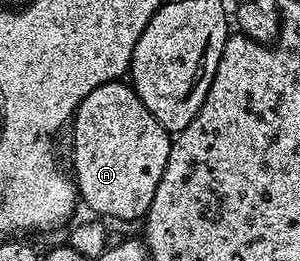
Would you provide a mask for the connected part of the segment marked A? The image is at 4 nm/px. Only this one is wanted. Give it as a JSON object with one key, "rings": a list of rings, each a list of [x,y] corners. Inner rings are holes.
{"rings":[[[123,80],[106,82],[75,110],[73,127],[75,126],[75,170],[73,181],[77,187],[78,197],[92,210],[92,215],[100,219],[120,218],[123,222],[131,222],[134,218],[142,219],[147,213],[149,204],[153,204],[153,192],[157,192],[157,184],[161,184],[161,172],[165,172],[165,164],[169,160],[169,148],[172,135],[168,134],[157,120],[153,120],[153,112],[141,104],[134,86]]]}

